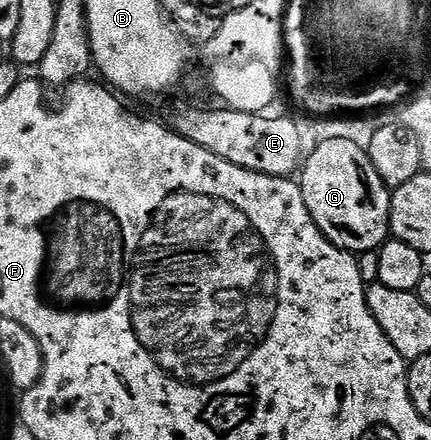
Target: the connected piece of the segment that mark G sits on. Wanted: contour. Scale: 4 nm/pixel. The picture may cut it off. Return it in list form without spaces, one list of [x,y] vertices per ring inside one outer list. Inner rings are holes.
[[[349,139],[327,140],[306,157],[298,173],[298,184],[302,191],[302,199],[306,199],[306,211],[310,211],[322,235],[330,239],[330,243],[334,243],[339,249],[359,255],[379,250],[380,246],[389,240],[388,220],[392,195],[388,186],[382,183],[382,179],[374,171],[367,149],[350,143]]]

